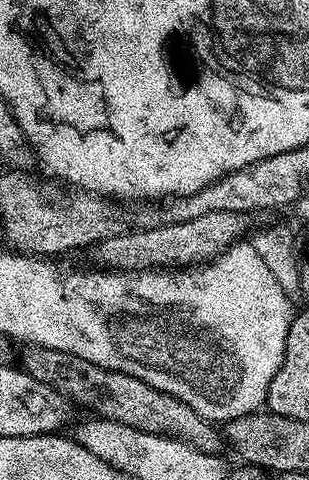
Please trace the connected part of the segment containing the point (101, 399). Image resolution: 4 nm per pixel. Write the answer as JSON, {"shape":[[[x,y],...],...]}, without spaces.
{"shape":[[[26,346],[22,351],[25,352],[22,355],[20,352],[19,363],[27,374],[35,377],[35,381],[43,381],[43,385],[55,389],[74,404],[82,403],[94,416],[113,419],[149,434],[167,435],[181,442],[189,443],[205,454],[216,455],[221,451],[221,443],[223,447],[222,432],[214,424],[210,423],[208,419],[199,417],[199,413],[195,413],[195,409],[191,409],[191,405],[179,401],[179,397],[171,397],[171,393],[163,393],[159,389],[147,385],[147,381],[139,381],[139,377],[131,377],[127,373],[119,373],[111,369],[103,369],[99,365],[91,365],[91,361],[83,361],[83,357],[75,357],[75,353],[59,353],[59,349]]]}

